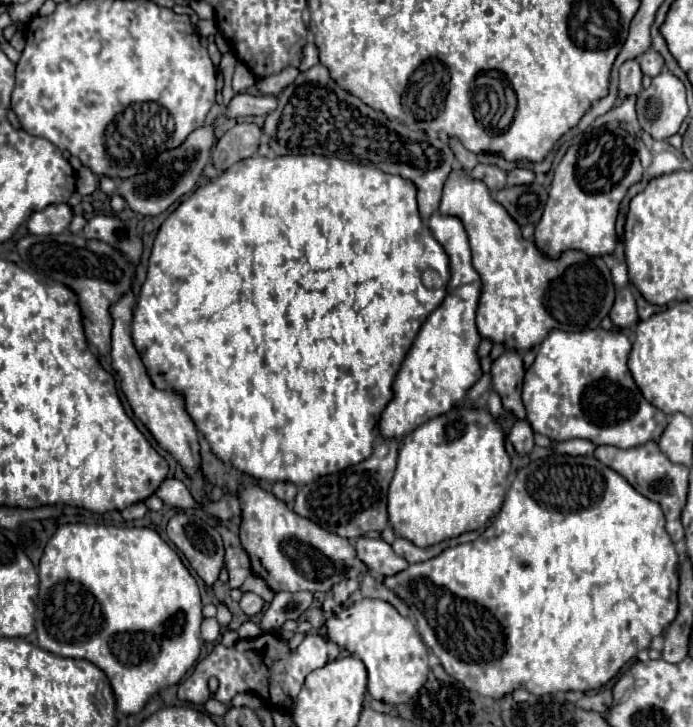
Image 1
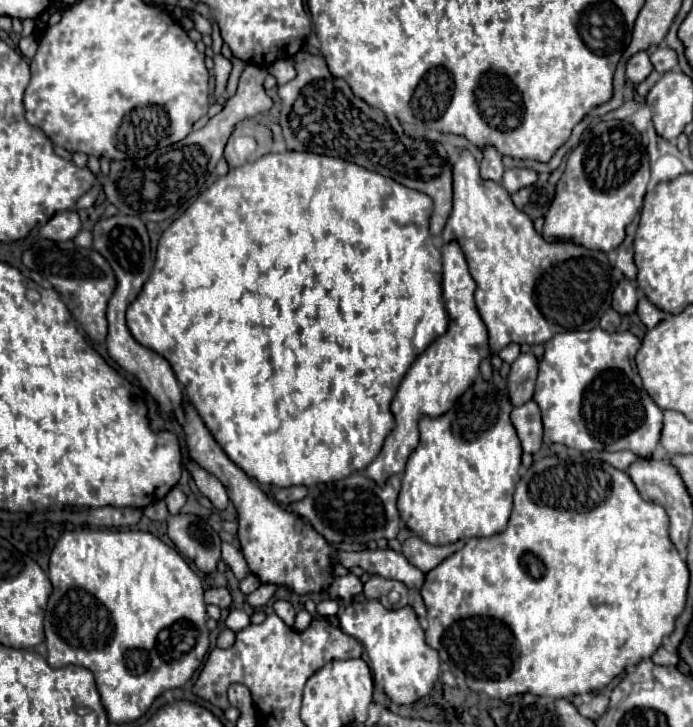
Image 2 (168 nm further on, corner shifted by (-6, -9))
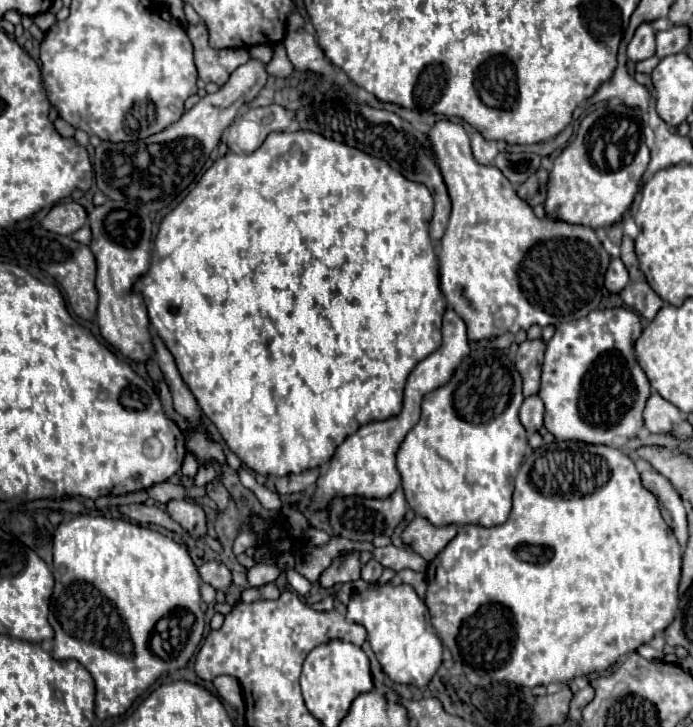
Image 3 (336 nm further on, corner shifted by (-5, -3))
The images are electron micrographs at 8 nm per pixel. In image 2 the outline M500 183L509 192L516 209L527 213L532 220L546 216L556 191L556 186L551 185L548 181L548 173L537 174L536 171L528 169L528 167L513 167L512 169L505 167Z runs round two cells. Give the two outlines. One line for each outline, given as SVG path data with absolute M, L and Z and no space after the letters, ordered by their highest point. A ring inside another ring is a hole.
M505 167L502 181L503 188L513 194L519 191L519 189L527 188L528 185L535 184L538 179L538 174L533 169L528 167L513 167L512 169Z
M548 173L538 174L535 184L527 188L519 189L518 192L510 194L515 208L527 213L530 219L537 220L546 216L551 207L556 186L548 181Z

